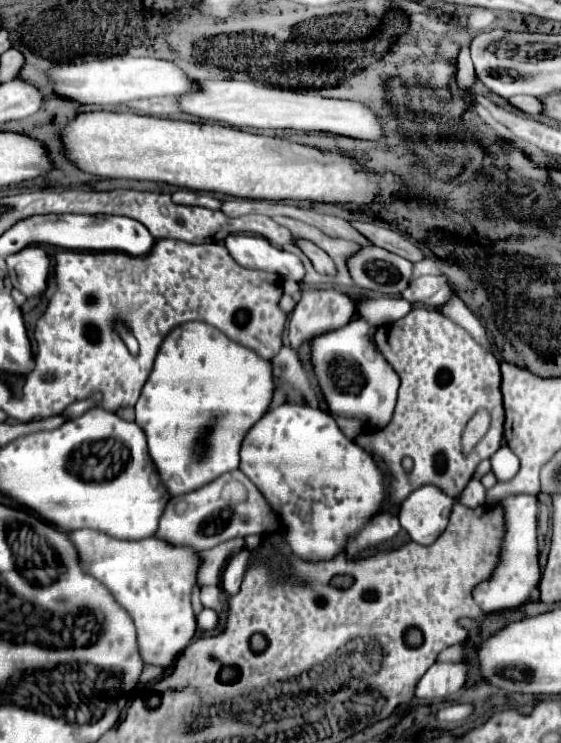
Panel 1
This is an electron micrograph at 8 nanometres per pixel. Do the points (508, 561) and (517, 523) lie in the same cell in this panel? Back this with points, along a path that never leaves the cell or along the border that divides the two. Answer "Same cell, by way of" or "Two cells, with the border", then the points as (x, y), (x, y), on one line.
Same cell, by way of (517, 542)

